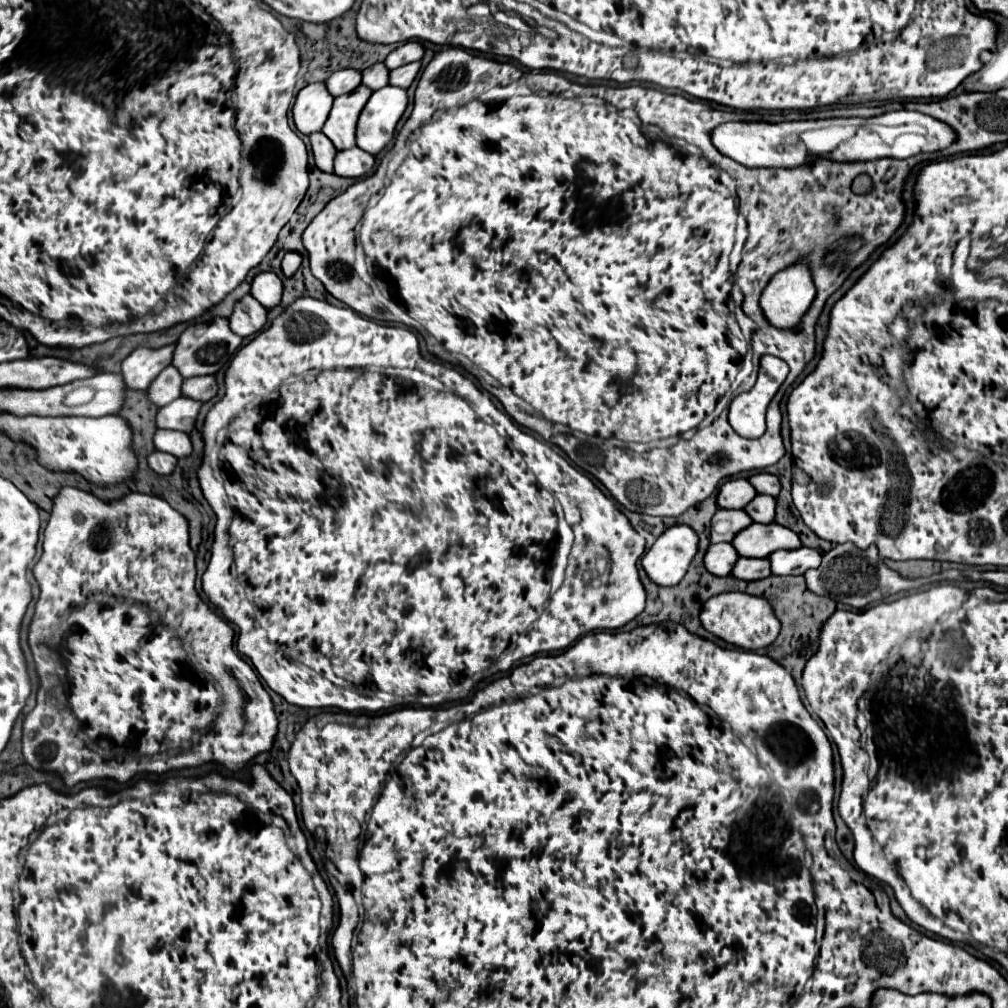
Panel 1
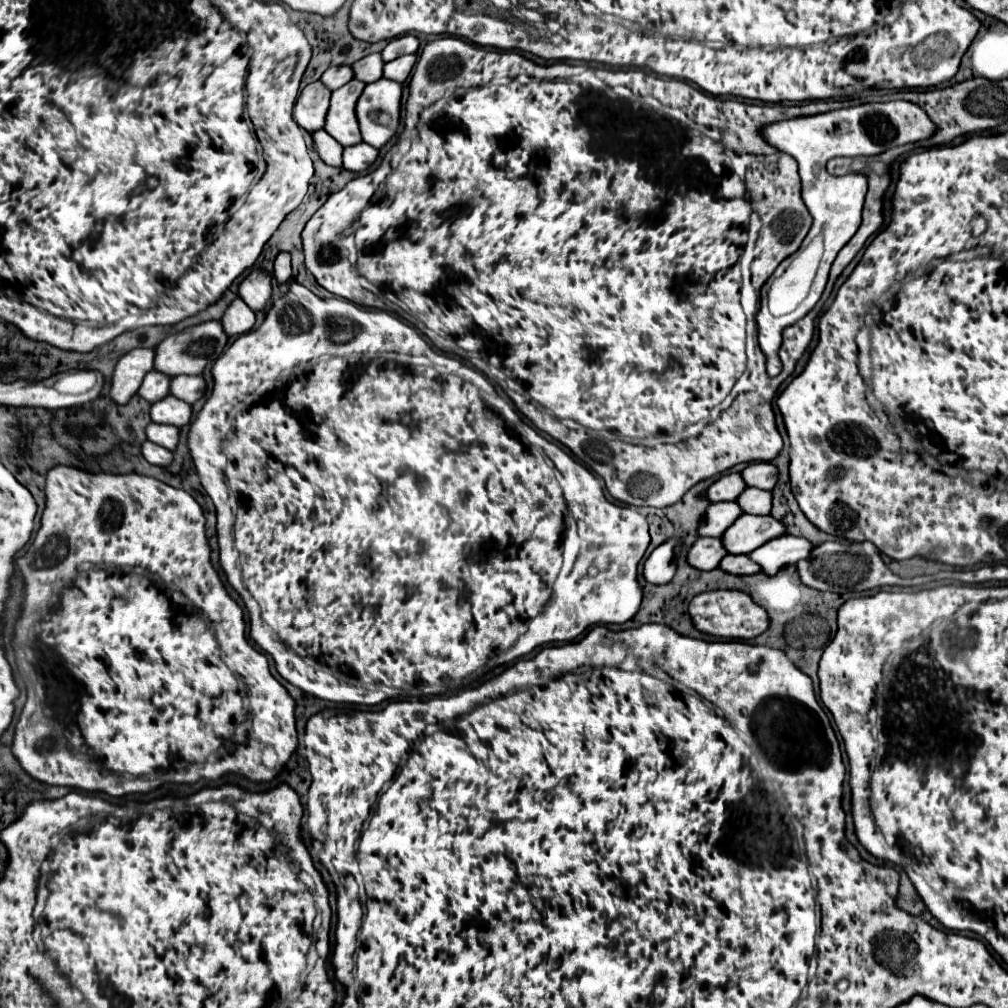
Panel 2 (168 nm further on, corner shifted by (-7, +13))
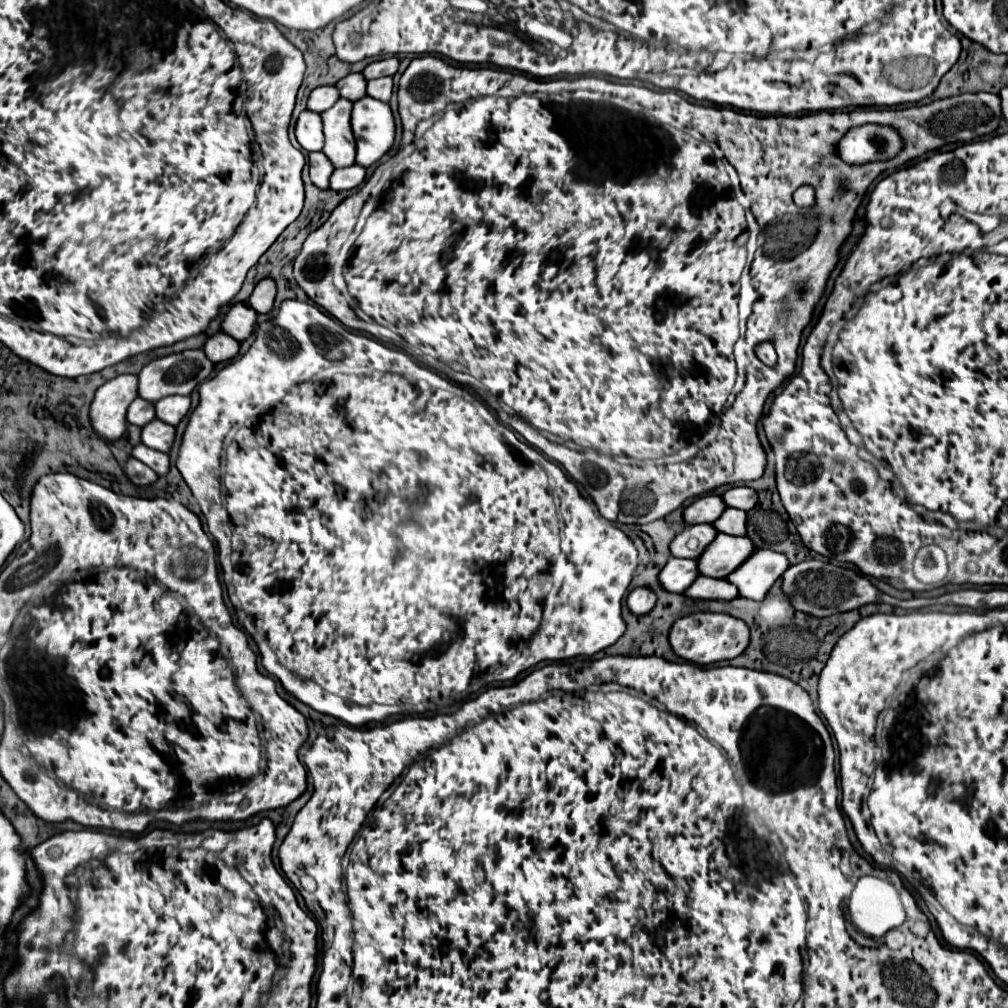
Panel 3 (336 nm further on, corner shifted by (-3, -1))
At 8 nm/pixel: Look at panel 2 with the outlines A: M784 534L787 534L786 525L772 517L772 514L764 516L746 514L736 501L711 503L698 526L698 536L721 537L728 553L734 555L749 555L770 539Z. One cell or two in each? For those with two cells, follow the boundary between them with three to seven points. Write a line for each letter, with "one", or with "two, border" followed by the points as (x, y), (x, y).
A: two, border (743, 512), (731, 525), (721, 537)

